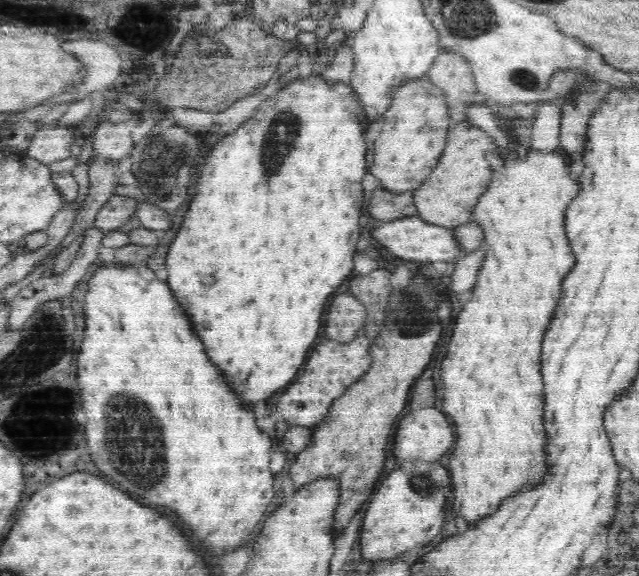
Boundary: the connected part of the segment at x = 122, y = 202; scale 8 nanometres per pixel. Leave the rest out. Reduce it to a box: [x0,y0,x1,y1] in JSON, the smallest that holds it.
[93,193,141,233]

